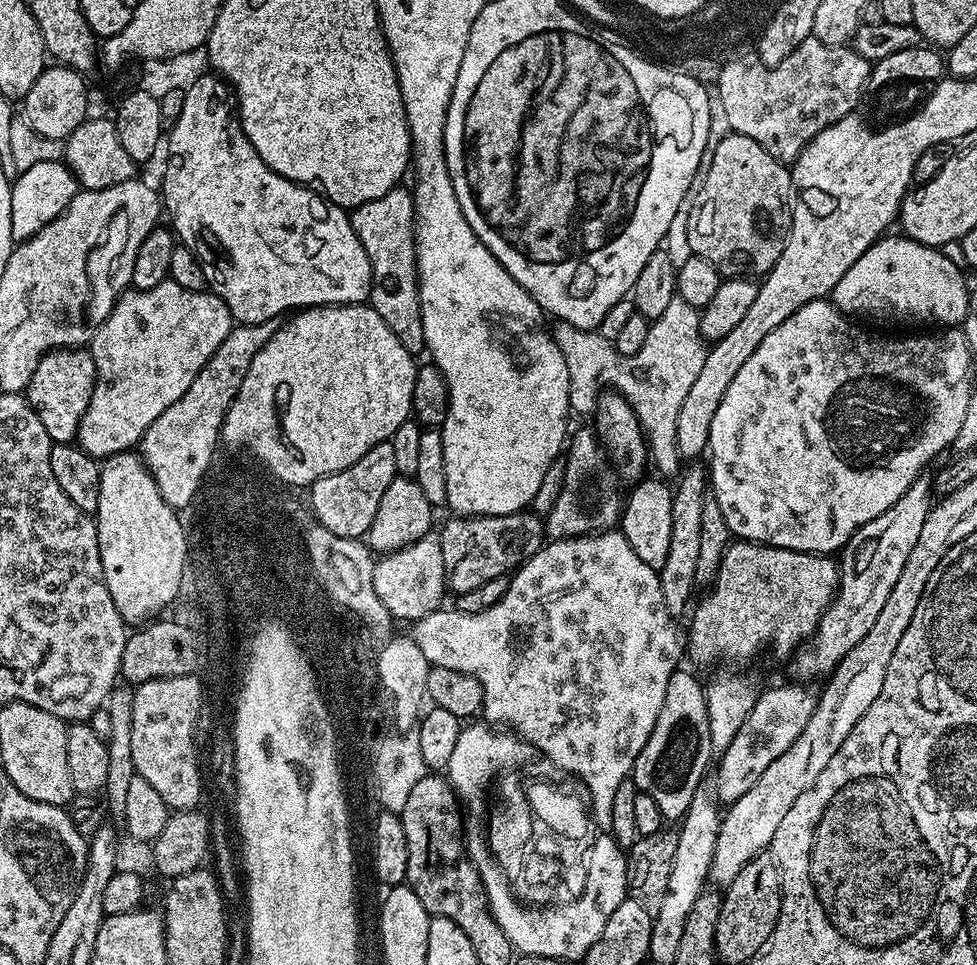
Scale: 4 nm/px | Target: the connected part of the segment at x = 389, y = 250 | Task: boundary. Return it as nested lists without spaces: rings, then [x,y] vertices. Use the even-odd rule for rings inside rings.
[[[404,186],[392,188],[382,198],[374,198],[374,202],[366,202],[362,206],[351,209],[354,234],[362,242],[362,250],[366,250],[366,258],[370,258],[372,271],[372,295],[370,303],[378,314],[382,314],[382,322],[394,330],[398,342],[406,346],[413,354],[423,353],[424,331],[422,330],[422,310],[420,309],[420,279],[416,273],[416,202],[411,191]]]

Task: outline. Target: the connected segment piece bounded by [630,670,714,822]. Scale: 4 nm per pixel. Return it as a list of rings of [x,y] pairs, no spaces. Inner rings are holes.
[[[673,672],[666,686],[666,698],[662,698],[662,708],[658,713],[657,724],[650,733],[649,740],[643,746],[637,760],[633,762],[630,778],[636,783],[637,792],[650,794],[654,798],[658,810],[662,810],[665,821],[679,822],[683,820],[690,806],[690,798],[694,798],[694,790],[706,779],[704,772],[708,763],[713,763],[714,753],[710,742],[710,722],[708,721],[708,698],[705,685],[699,684],[688,672]]]

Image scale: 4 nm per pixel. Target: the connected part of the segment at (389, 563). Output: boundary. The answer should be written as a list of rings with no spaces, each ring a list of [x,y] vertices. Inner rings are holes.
[[[439,531],[428,532],[418,542],[397,552],[381,555],[373,566],[374,587],[393,621],[415,622],[426,618],[426,614],[437,611],[444,600],[448,575],[442,556]]]

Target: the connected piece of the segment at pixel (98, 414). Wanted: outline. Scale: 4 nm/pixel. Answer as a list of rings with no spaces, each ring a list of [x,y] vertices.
[[[169,278],[148,292],[121,292],[106,322],[95,325],[90,336],[96,385],[90,406],[86,406],[86,414],[82,414],[82,422],[76,431],[78,447],[97,458],[135,449],[146,430],[150,430],[154,418],[166,414],[166,410],[170,410],[170,406],[174,406],[174,402],[178,402],[186,390],[190,390],[190,382],[198,378],[218,346],[222,346],[224,339],[232,333],[233,327],[232,311],[224,299],[212,290],[186,290]]]

